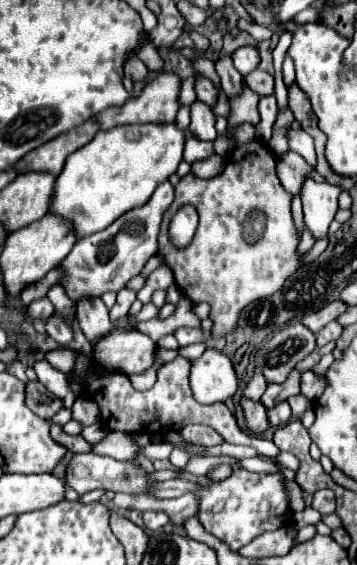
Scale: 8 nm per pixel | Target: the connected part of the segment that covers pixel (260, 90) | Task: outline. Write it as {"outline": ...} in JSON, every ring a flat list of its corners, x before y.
{"outline":[[254,69,250,75,244,77,244,81,258,95,272,95,274,93,274,77,262,69]]}

